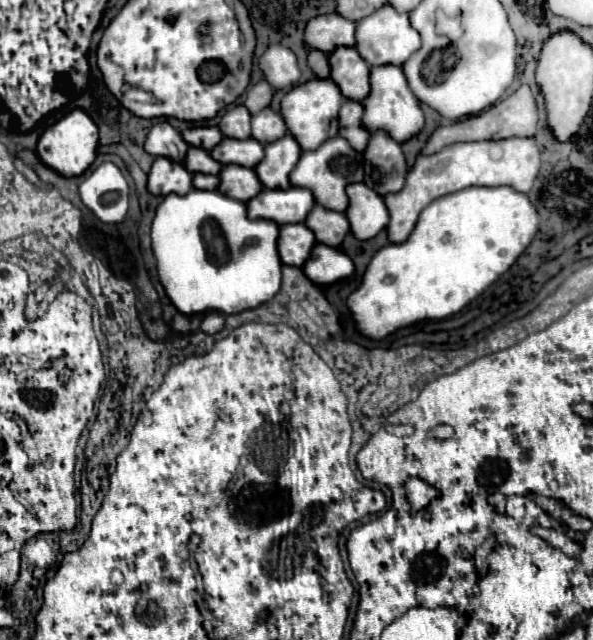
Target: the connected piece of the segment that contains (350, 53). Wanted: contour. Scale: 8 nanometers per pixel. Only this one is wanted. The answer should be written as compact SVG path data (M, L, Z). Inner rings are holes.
M341 46L329 54L331 80L341 88L341 94L351 100L365 100L369 86L369 66L355 48Z

